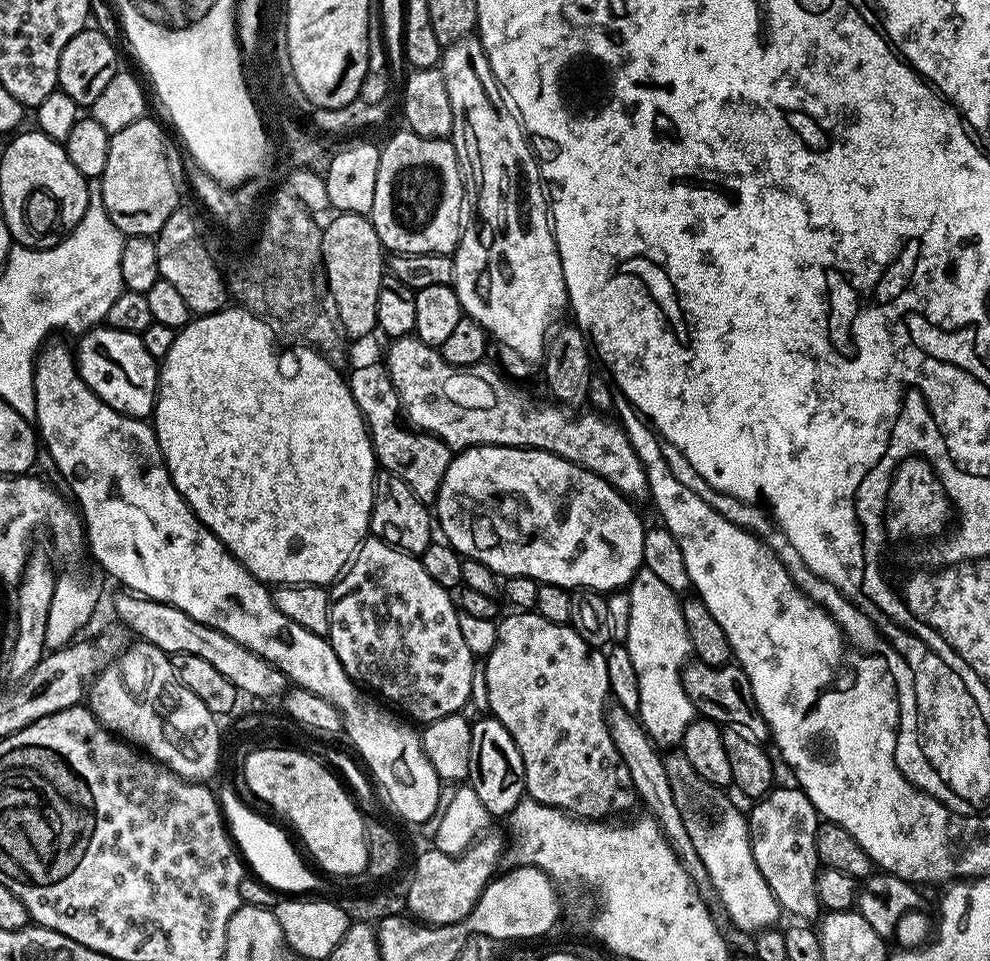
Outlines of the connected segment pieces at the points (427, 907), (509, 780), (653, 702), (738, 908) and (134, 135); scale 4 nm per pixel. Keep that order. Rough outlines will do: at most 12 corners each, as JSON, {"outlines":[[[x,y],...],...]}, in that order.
{"outlines":[[[488,830],[458,856],[424,852],[406,908],[421,924],[468,919],[506,840]],[[491,714],[473,723],[467,783],[492,818],[525,799],[522,754]],[[648,568],[628,585],[638,719],[672,750],[697,719],[682,600]],[[663,759],[674,802],[734,927],[750,934],[782,916],[758,862],[747,815],[708,818],[688,800],[694,767]],[[164,132],[111,133],[98,177],[110,222],[150,236],[177,211]]]}

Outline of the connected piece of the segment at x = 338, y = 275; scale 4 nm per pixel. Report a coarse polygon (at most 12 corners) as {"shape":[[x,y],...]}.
{"shape":[[365,213],[320,234],[343,335],[377,331],[386,249]]}

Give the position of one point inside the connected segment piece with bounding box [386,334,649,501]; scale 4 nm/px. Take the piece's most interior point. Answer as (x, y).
(465, 406)

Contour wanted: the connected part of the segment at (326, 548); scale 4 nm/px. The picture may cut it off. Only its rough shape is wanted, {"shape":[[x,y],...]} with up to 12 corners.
{"shape":[[225,306],[154,431],[255,580],[328,586],[378,471],[345,373]]}

